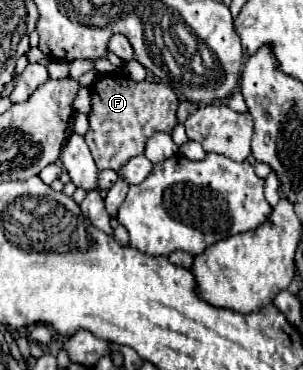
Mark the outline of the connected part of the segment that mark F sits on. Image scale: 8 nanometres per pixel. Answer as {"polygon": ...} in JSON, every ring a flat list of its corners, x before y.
{"polygon":[[126,73,100,75,92,87,92,115,90,131,86,133,88,149,100,171,114,169,120,171,124,163,136,155,144,153,146,141,158,133,172,133,176,127,176,107,178,99,174,91,162,83,136,83]]}

